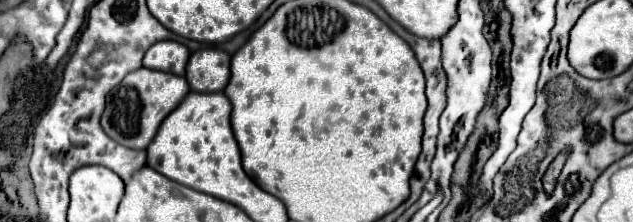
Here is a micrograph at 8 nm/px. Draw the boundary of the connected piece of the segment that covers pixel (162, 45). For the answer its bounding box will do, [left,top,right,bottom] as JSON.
[142,40,190,76]

